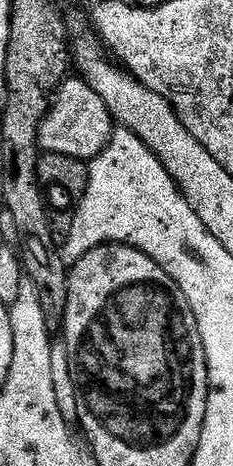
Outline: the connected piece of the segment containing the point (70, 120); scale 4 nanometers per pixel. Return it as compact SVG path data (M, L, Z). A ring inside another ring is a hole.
M81 77L67 78L54 92L38 127L37 146L52 155L67 155L83 161L96 158L106 148L112 134L110 110L100 101L100 97ZM43 147L43 148L42 148Z

